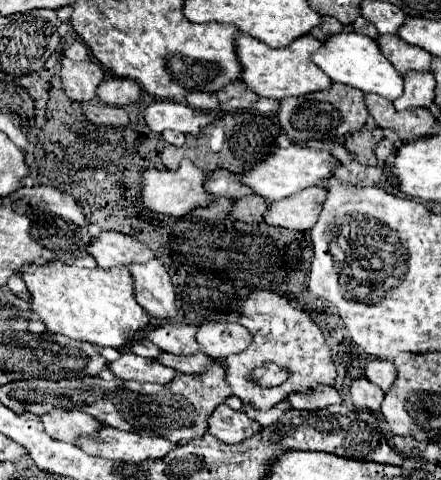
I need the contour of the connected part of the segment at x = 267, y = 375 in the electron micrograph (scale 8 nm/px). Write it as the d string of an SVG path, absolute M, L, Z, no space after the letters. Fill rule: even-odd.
M267 362L265 366L259 366L253 374L251 374L253 382L257 382L259 386L279 386L281 382L285 382L289 378L289 370L281 368L281 366L273 366L271 362Z

